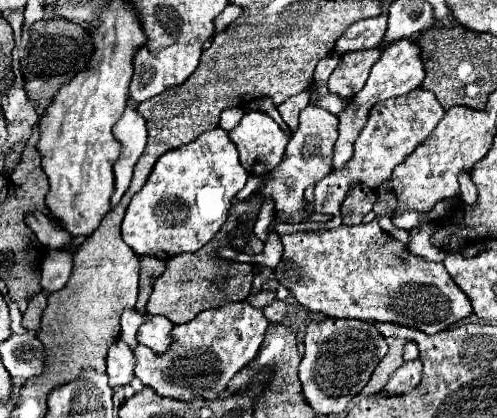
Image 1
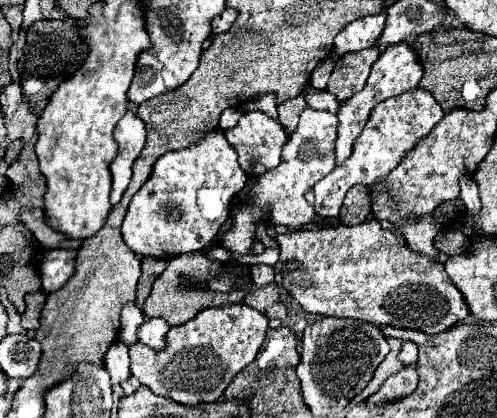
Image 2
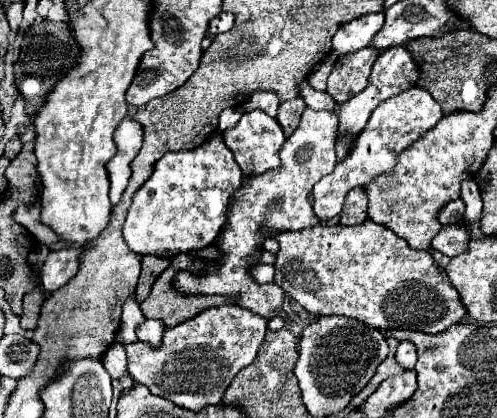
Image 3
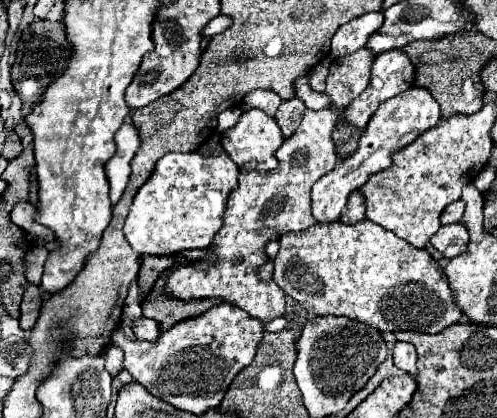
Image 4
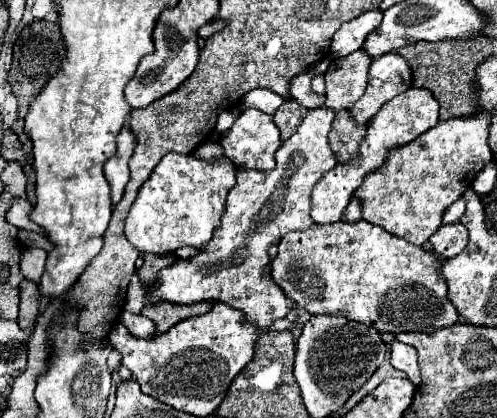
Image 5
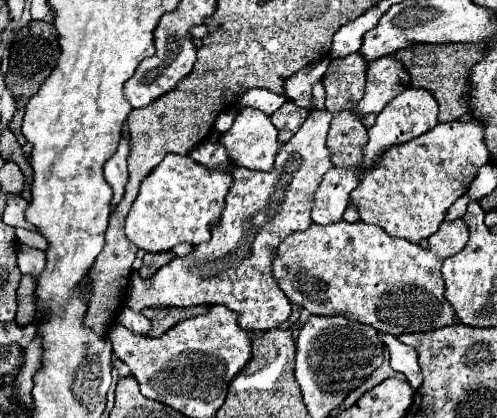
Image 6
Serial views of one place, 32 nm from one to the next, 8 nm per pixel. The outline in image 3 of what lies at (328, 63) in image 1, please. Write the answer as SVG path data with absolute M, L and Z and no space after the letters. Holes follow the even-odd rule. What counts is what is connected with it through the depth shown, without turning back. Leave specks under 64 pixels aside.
M318 64L312 74L308 76L308 82L314 90L326 90L326 80L328 80L328 74L330 74L330 66L328 64Z

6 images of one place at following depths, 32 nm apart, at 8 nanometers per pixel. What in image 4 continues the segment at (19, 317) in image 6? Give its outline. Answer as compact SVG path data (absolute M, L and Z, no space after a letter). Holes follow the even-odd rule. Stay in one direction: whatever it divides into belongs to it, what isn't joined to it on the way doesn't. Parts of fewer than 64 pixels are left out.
M28 284L28 288L24 288L24 296L22 296L22 304L20 304L20 318L18 318L22 330L34 328L40 308L42 308L40 288L36 284Z

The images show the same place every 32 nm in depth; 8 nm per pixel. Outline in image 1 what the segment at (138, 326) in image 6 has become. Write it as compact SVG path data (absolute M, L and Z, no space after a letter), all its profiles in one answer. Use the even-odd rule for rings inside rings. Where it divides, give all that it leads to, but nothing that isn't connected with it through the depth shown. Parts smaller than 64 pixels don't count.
M152 316L148 322L144 320L144 324L138 328L138 342L152 348L154 352L164 354L170 348L170 330L172 330L172 322L166 320L164 316Z

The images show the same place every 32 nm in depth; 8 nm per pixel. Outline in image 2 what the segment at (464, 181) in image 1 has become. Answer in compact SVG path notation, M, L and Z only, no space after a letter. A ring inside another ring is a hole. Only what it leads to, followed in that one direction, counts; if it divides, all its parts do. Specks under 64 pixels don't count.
M462 176L460 178L460 188L462 188L460 198L466 204L466 214L468 216L478 216L478 212L480 212L480 196L478 196L476 182L472 178L468 178L468 176Z

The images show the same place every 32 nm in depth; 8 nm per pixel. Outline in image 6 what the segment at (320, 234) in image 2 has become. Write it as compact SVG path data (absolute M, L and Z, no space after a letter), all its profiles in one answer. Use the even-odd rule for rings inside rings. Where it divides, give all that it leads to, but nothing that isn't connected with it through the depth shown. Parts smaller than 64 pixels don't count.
M462 220L442 222L436 234L430 236L430 246L424 250L402 238L392 238L378 226L368 226L364 222L348 224L336 222L328 226L310 224L308 230L290 234L278 248L278 258L274 260L274 278L286 298L310 314L318 316L346 316L350 320L368 324L378 332L400 336L406 332L430 332L442 328L444 324L456 322L454 310L444 298L444 280L440 274L442 262L448 256L460 252L468 242L468 226Z

